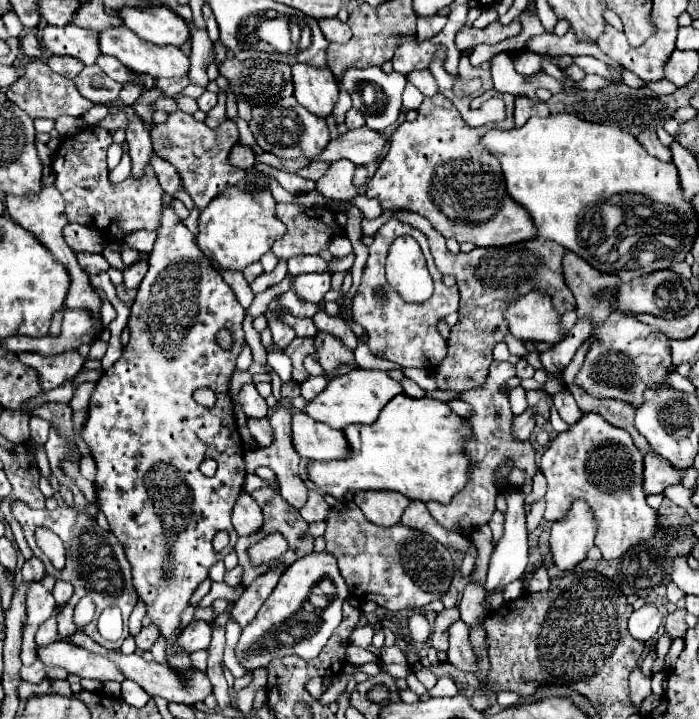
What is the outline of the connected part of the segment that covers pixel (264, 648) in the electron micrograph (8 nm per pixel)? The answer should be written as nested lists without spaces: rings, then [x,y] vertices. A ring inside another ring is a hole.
[[[311,553],[303,559],[297,559],[279,579],[273,593],[267,597],[257,617],[243,627],[239,643],[235,647],[237,661],[247,669],[267,667],[273,659],[281,659],[287,655],[299,655],[303,659],[313,659],[321,653],[333,631],[341,623],[341,605],[349,597],[349,589],[337,569],[335,557],[327,553]],[[321,579],[329,579],[335,585],[335,593],[329,597],[327,607],[315,607],[309,601],[309,595]]]

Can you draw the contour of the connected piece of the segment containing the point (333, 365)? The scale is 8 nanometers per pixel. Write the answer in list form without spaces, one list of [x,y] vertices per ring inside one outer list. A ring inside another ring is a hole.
[[[319,333],[315,337],[315,347],[317,347],[317,355],[319,355],[319,363],[325,371],[331,371],[335,373],[339,367],[343,365],[351,365],[351,367],[357,367],[355,365],[355,355],[349,347],[345,347],[337,337],[333,335],[325,335],[325,333]]]

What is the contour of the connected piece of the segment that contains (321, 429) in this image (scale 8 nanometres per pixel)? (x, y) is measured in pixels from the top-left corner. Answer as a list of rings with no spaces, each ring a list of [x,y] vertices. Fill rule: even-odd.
[[[305,413],[293,415],[291,423],[293,423],[293,445],[301,457],[315,461],[349,457],[349,445],[343,431],[323,425]]]

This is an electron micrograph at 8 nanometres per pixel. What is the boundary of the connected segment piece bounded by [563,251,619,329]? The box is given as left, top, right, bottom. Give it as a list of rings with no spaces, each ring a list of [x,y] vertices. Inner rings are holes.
[[[571,251],[565,253],[567,253],[563,255],[565,283],[577,299],[577,315],[591,317],[593,327],[597,329],[603,325],[603,321],[607,319],[613,307],[611,301],[601,301],[597,295],[609,287],[619,285],[619,277],[593,269],[585,259],[581,259]]]

